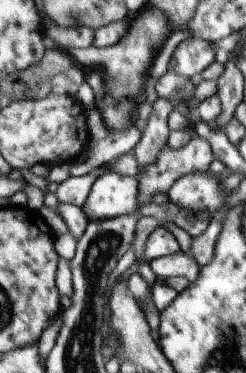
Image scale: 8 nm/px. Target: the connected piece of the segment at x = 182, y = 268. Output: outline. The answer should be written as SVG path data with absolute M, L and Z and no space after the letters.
M180 252L168 257L157 257L148 262L151 272L161 279L170 276L184 276L193 283L198 275L198 265L189 255Z

